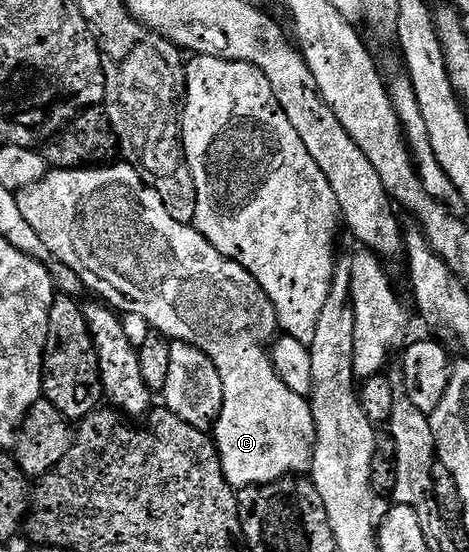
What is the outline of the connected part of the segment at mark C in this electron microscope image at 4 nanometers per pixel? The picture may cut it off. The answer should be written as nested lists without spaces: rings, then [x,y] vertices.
[[[101,164],[79,170],[52,168],[42,180],[38,180],[38,184],[30,184],[30,188],[19,191],[16,199],[22,217],[29,222],[30,228],[34,228],[34,232],[38,232],[38,236],[42,236],[42,244],[46,244],[53,259],[59,265],[73,270],[79,276],[80,285],[85,291],[93,290],[100,297],[97,299],[103,300],[111,309],[121,315],[142,316],[147,320],[151,329],[164,334],[172,342],[185,342],[191,346],[198,346],[202,352],[206,352],[206,356],[210,356],[210,360],[214,360],[214,368],[218,368],[218,376],[222,376],[222,388],[224,389],[222,412],[214,427],[214,441],[216,451],[220,453],[222,470],[232,487],[267,486],[268,483],[279,482],[282,478],[303,475],[311,467],[316,448],[316,425],[312,407],[308,398],[298,396],[298,392],[290,392],[290,388],[286,388],[286,384],[282,384],[280,373],[276,371],[276,366],[272,362],[270,347],[277,337],[278,323],[276,309],[270,296],[266,296],[266,292],[262,292],[262,284],[258,284],[258,280],[254,280],[254,276],[250,276],[250,272],[246,272],[246,268],[242,268],[242,264],[222,256],[222,252],[218,252],[218,248],[214,248],[214,244],[210,244],[210,240],[206,240],[197,232],[195,225],[174,220],[174,216],[170,216],[170,212],[166,212],[166,204],[162,200],[162,196],[158,196],[158,192],[154,192],[154,188],[144,185],[144,179],[140,177],[139,169],[135,165]]]

